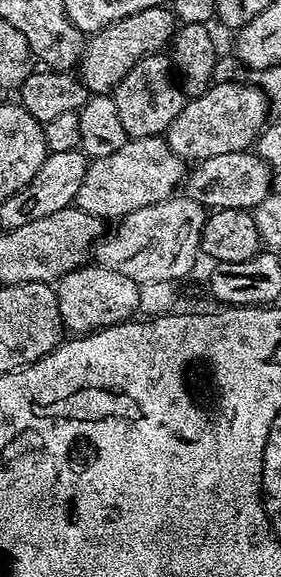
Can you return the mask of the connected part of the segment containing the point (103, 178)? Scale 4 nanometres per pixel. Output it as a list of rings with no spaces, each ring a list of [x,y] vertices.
[[[159,135],[155,137],[139,137],[138,139],[127,138],[121,148],[116,149],[115,153],[110,153],[105,157],[93,159],[89,164],[87,173],[83,177],[83,185],[79,185],[76,207],[80,211],[86,211],[96,215],[103,221],[113,219],[120,220],[121,216],[133,213],[135,209],[143,209],[147,205],[155,205],[164,199],[174,198],[173,191],[182,186],[187,174],[186,164],[169,147],[169,143]]]

